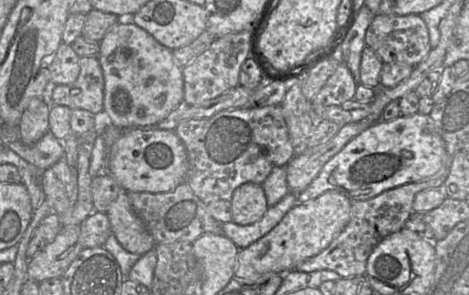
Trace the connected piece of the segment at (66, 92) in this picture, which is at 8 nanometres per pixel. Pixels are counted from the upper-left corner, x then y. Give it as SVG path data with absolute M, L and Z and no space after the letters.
M80 57L79 64L80 74L75 82L53 89L53 104L102 115L105 83L98 57Z

